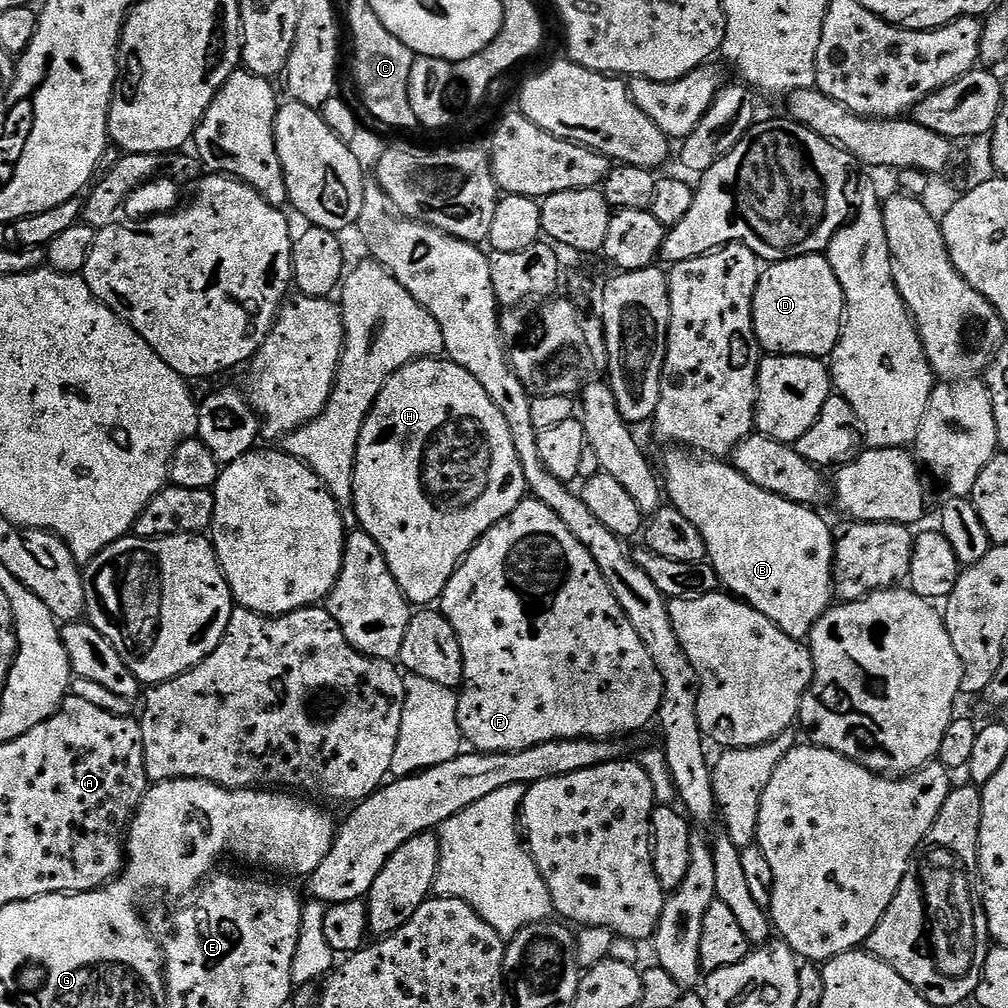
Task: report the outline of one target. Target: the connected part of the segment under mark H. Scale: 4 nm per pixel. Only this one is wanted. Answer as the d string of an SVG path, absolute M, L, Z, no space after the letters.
M425 358L415 360L413 364L408 364L400 368L393 376L388 377L388 381L382 386L366 422L362 426L362 434L358 438L356 447L356 465L354 466L354 502L352 511L357 525L382 550L386 562L390 566L390 574L398 582L398 586L404 591L404 597L413 606L428 606L431 602L439 601L440 595L446 590L446 582L454 574L454 570L464 561L465 556L481 538L492 529L502 518L510 515L517 506L526 498L528 483L522 470L522 462L514 450L514 438L510 434L510 426L506 426L506 418L498 406L482 390L482 382L474 378L462 366L458 366L454 361L447 358Z

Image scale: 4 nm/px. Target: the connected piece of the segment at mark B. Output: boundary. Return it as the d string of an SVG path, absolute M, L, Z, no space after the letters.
M676 446L664 456L662 468L662 488L670 499L671 507L690 518L702 534L708 551L706 560L718 574L721 585L731 595L741 599L758 610L770 622L778 626L790 639L807 641L812 628L822 618L822 614L833 607L834 585L832 563L834 562L833 529L815 511L815 507L796 504L773 492L754 486L733 466L720 458L709 458L697 454L684 446Z

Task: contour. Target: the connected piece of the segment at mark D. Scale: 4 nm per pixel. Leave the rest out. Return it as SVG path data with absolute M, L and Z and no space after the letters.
M827 255L795 256L769 263L760 274L752 317L756 337L765 353L831 357L844 329L844 291Z

